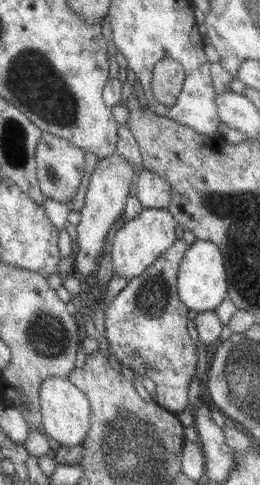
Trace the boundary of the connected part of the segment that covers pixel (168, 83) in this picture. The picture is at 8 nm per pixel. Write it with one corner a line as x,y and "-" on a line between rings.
171,58
156,61
150,77
150,92
154,103
172,106
181,91
183,70
180,64

